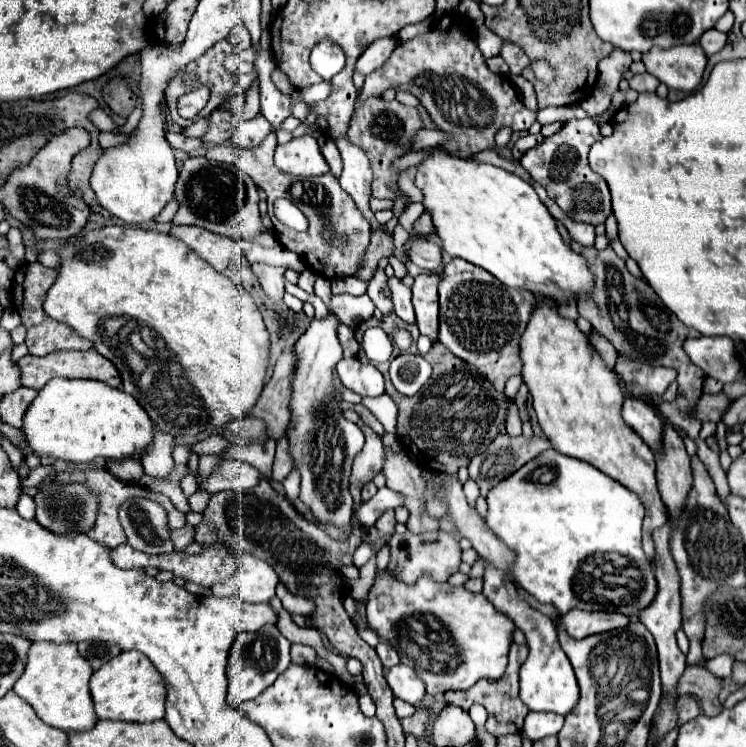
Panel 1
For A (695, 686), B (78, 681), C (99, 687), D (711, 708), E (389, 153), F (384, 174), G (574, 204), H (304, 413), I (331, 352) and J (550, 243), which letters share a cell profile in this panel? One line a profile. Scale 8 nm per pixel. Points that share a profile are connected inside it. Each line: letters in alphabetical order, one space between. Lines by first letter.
A D
B
C
E F
G
H I
J

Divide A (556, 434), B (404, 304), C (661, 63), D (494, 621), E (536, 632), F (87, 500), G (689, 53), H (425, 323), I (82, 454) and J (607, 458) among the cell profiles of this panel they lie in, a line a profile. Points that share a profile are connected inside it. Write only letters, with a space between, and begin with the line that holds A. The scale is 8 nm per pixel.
A J
B
C G
D
E
F
H
I

